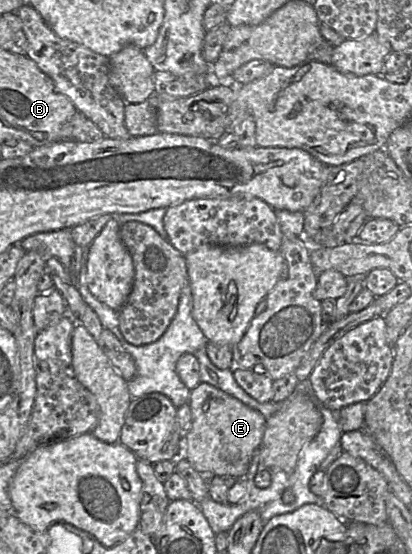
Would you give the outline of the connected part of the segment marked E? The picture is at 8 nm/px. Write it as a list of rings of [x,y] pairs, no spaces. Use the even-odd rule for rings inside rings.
[[[206,382],[191,390],[189,404],[191,427],[184,438],[182,455],[205,476],[245,478],[253,455],[262,443],[266,427],[263,414]]]

